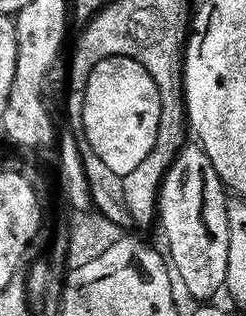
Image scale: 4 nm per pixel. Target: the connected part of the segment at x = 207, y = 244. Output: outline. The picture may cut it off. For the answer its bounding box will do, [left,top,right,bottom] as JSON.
[157,143,229,299]

